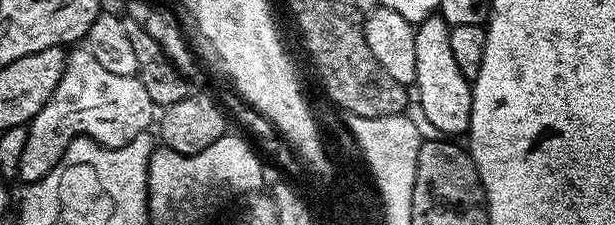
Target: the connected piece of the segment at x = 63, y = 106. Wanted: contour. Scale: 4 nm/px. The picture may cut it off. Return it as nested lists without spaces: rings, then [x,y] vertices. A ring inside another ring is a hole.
[[[86,46],[75,47],[67,55],[66,69],[52,98],[48,98],[48,102],[40,110],[40,114],[36,114],[28,125],[28,142],[24,142],[24,155],[20,157],[17,179],[24,180],[23,182],[27,185],[37,184],[40,178],[47,176],[54,165],[60,162],[66,147],[79,134],[90,137],[97,144],[103,144],[106,148],[119,148],[132,142],[132,138],[136,138],[136,134],[147,131],[155,123],[155,120],[156,105],[152,102],[152,98],[148,98],[148,90],[144,90],[144,82],[140,82],[137,75],[112,74],[106,67],[100,66],[96,62],[96,58]]]

